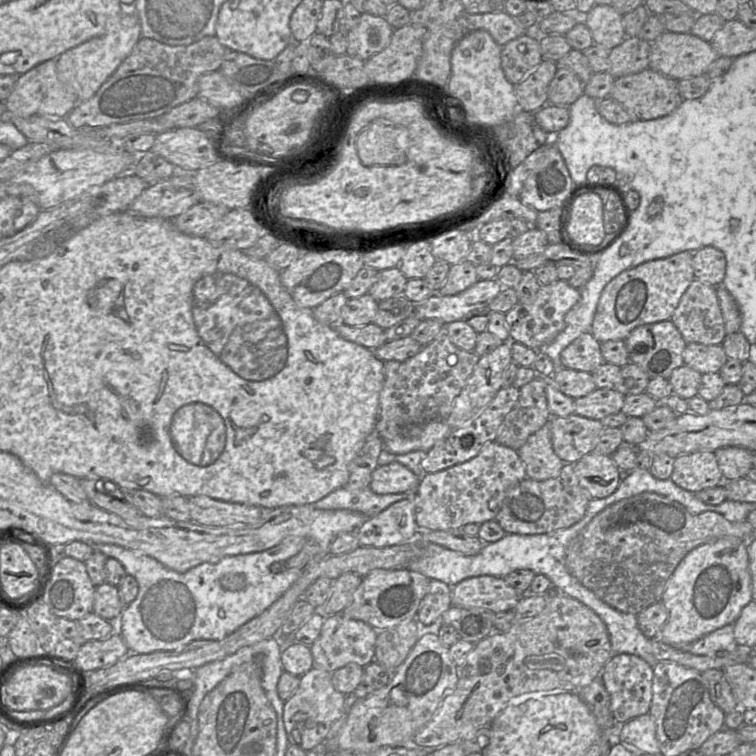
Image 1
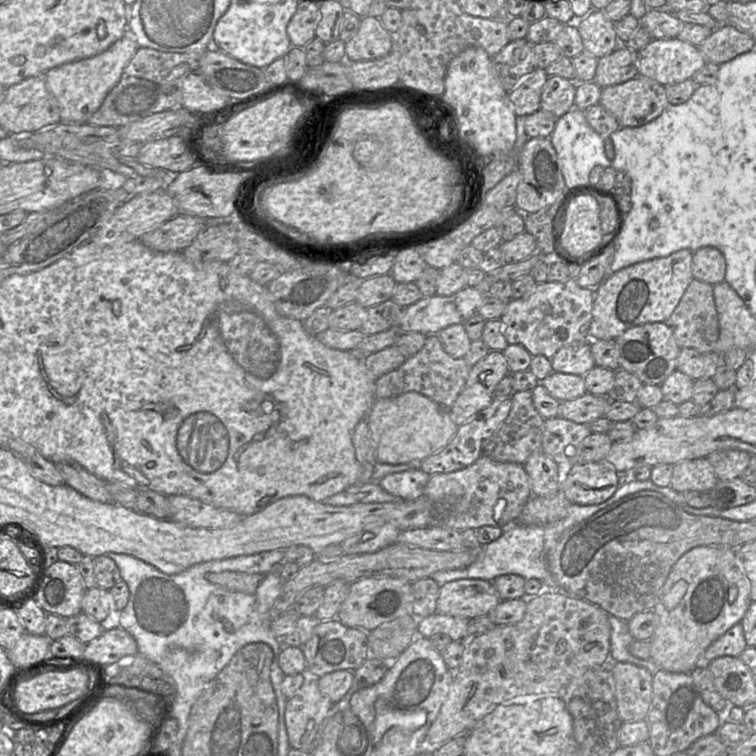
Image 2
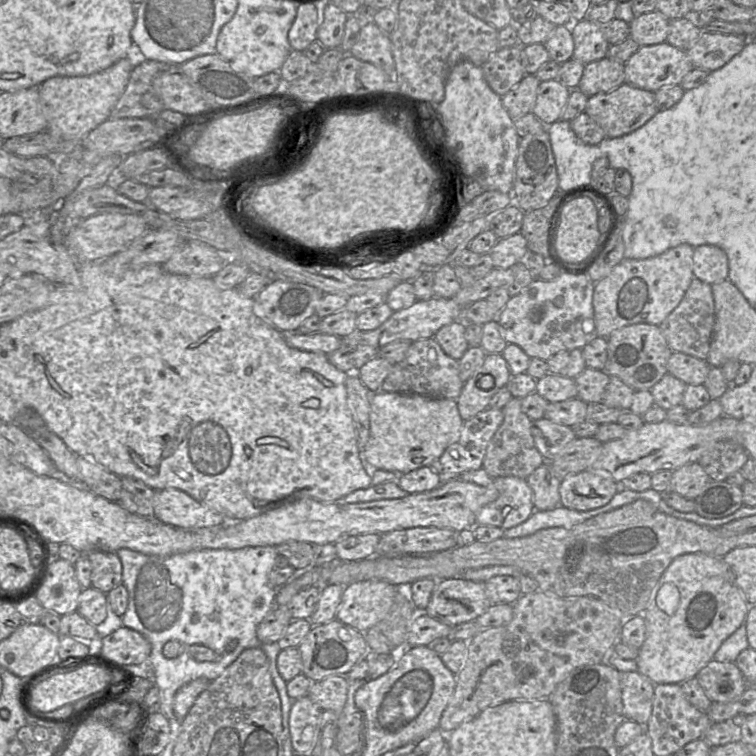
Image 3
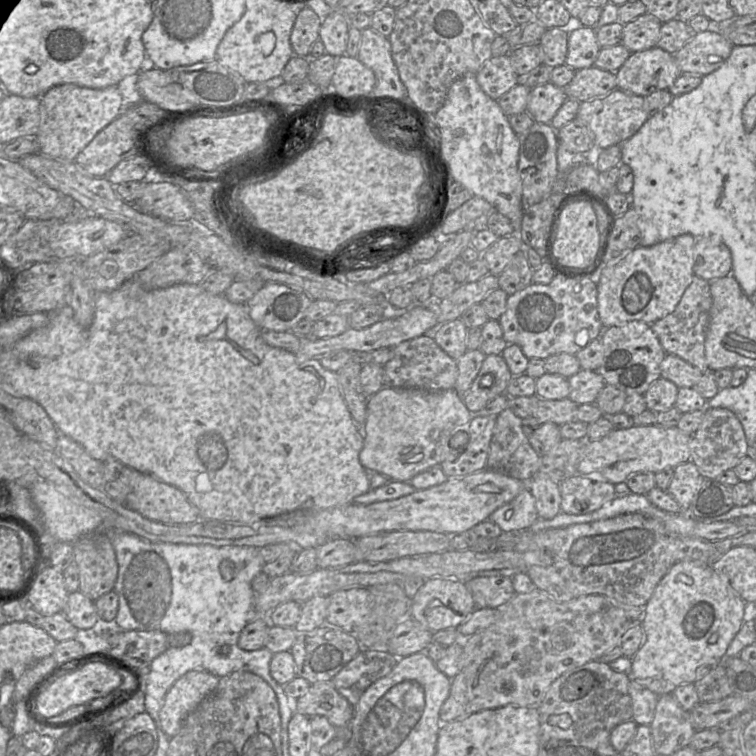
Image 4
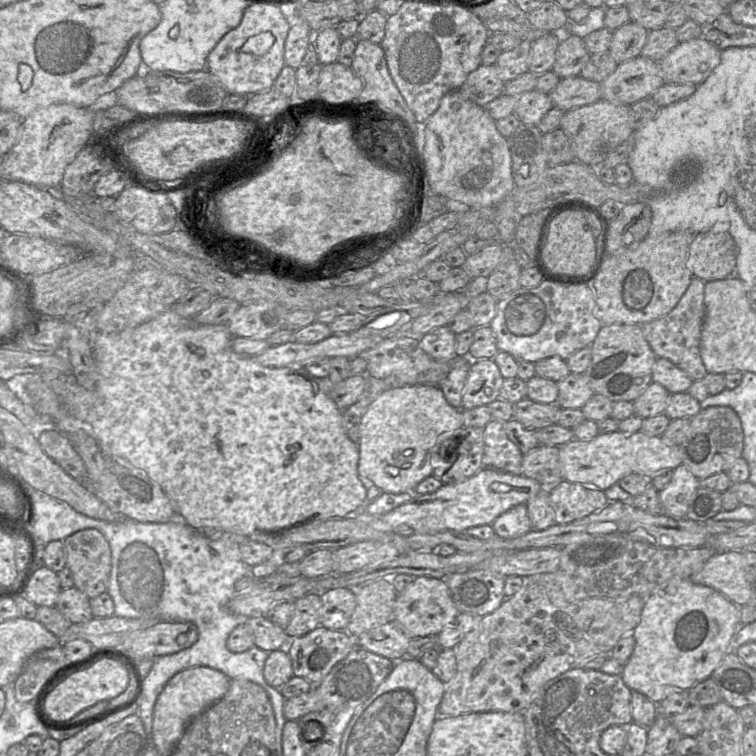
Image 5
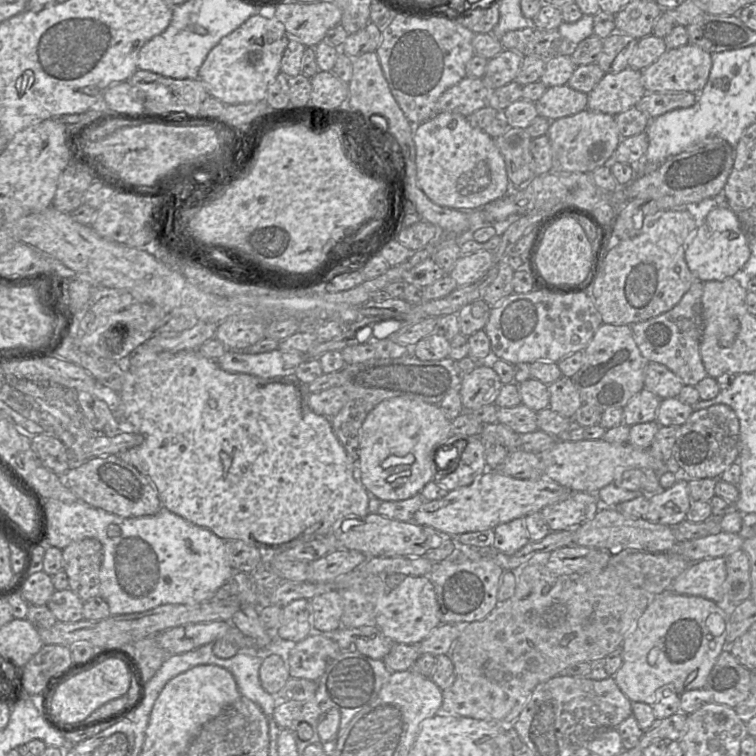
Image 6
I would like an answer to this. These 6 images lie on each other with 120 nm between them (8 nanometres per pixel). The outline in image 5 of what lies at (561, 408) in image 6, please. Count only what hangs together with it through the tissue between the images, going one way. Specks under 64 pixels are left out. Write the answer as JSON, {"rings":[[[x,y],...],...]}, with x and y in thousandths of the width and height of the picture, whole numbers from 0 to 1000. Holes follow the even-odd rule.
{"rings":[[[754,493],[737,505],[738,526],[735,533],[741,540],[769,541],[786,522],[772,493]]]}

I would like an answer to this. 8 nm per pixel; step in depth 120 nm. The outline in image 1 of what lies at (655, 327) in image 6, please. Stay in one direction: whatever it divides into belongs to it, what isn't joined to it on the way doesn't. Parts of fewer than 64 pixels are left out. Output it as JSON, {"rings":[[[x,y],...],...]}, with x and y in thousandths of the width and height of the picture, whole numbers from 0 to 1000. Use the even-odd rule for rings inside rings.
{"rings":[[[918,369],[885,422],[909,455],[956,454],[960,444],[959,427],[947,380]]]}

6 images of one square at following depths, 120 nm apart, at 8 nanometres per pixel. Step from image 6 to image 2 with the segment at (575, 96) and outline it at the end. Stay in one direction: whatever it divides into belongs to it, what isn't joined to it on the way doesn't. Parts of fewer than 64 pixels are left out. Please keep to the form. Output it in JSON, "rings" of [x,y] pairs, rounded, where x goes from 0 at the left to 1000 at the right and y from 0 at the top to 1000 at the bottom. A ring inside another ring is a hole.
{"rings":[[[825,58],[791,78],[784,107],[795,116],[824,110],[845,99],[844,67]]]}

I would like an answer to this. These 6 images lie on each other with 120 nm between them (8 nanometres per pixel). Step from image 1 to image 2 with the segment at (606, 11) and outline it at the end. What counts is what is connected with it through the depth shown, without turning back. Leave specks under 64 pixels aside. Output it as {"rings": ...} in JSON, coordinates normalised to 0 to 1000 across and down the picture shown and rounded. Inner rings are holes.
{"rings":[[[787,12],[771,25],[763,25],[761,32],[769,46],[772,66],[795,77],[819,61],[813,41],[813,30],[802,22],[799,16]]]}

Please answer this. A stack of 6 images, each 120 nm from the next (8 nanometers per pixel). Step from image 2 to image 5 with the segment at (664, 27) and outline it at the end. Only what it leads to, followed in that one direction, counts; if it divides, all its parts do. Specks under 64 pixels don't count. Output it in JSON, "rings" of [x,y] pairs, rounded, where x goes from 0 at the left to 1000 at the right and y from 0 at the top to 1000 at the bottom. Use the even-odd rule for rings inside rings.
{"rings":[[[832,28],[811,41],[804,69],[819,85],[848,73],[858,40],[844,30]]]}

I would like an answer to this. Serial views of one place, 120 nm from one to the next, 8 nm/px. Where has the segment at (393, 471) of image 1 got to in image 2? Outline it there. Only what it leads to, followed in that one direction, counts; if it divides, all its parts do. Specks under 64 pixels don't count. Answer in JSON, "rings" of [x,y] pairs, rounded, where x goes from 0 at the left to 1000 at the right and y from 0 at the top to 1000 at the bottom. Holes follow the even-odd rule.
{"rings":[[[556,619],[533,624],[516,626],[500,640],[513,652],[532,659],[534,663],[550,661],[560,656],[569,628]]]}

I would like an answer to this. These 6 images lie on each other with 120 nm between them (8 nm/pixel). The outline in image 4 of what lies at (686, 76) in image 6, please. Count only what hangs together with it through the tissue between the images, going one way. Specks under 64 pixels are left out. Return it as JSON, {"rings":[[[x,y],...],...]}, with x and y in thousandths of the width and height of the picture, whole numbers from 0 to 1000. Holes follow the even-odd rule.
{"rings":[[[943,36],[917,44],[892,75],[903,98],[933,101],[962,79],[970,61],[954,41]]]}

